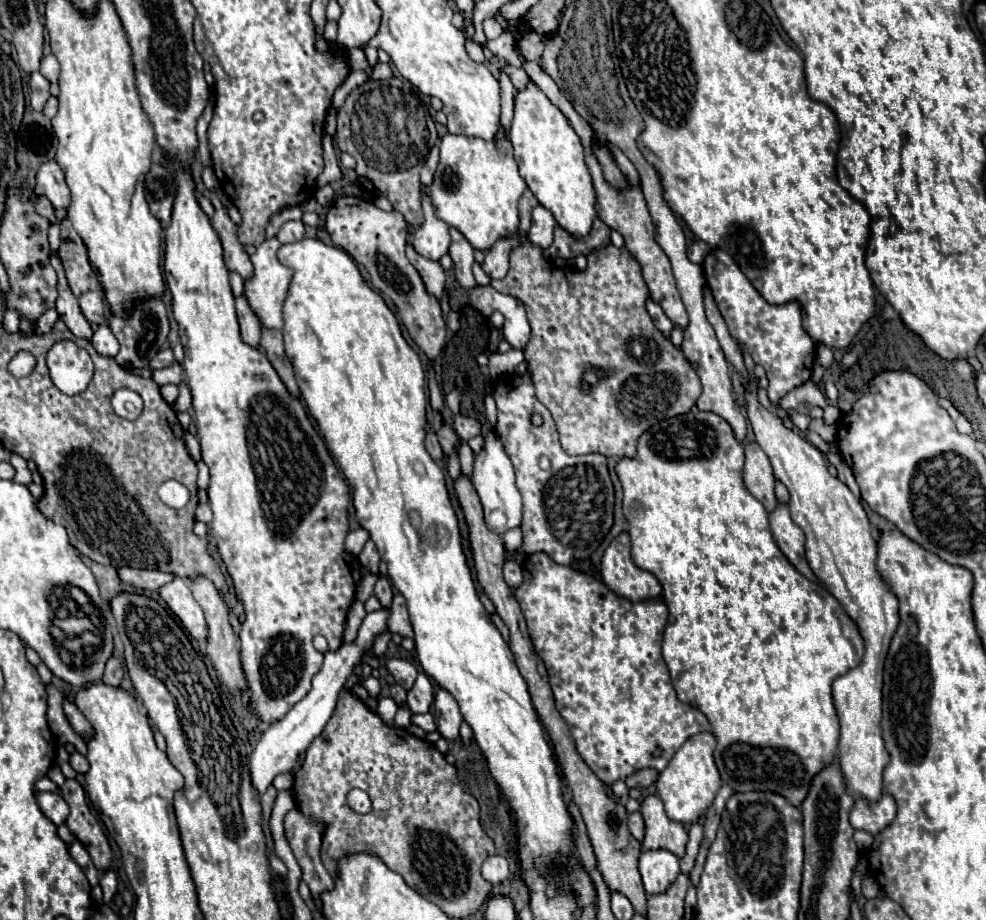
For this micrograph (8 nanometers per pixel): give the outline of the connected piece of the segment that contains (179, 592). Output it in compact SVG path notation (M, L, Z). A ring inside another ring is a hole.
M176 576L172 582L164 584L158 590L158 594L168 604L168 608L180 618L180 622L190 632L190 636L194 636L196 640L206 638L208 626L204 620L204 612L202 612L200 604L194 600L188 584L182 578Z

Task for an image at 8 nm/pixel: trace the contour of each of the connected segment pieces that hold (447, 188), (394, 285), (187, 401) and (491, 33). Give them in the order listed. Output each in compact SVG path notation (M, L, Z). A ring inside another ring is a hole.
M500 72L500 123L504 136L498 136L498 140L482 140L446 134L440 144L440 164L430 188L436 216L448 226L460 230L464 238L482 252L490 250L498 240L514 236L520 224L518 200L526 190L526 182L518 174L514 148L508 140L508 128L514 118L514 96L516 90L510 78Z
M340 196L326 214L326 230L332 242L338 248L346 250L358 264L362 264L368 270L372 284L394 302L400 320L406 326L414 344L430 360L438 356L446 342L446 324L442 320L438 300L434 300L434 296L424 290L420 274L404 254L408 240L408 222L404 220L404 216L396 210L384 212L372 202L356 196Z
M184 380L178 384L178 390L180 390L180 394L178 394L176 402L172 404L174 412L178 414L178 412L188 412L188 410L192 410L192 398L190 398L190 390L188 390L188 386L186 386L186 382L184 382Z
M490 18L490 20L484 20L484 32L488 40L494 40L504 32L504 28L496 22L496 18Z

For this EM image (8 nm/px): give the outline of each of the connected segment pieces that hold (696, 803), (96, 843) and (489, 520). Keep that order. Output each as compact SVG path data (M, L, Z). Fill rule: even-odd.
M698 732L682 744L682 748L668 762L668 766L660 772L656 780L656 788L658 788L658 796L664 802L666 814L672 820L680 824L698 822L700 816L708 810L708 806L712 806L714 796L722 786L722 780L714 762L714 748L716 748L716 736L712 732Z
M66 780L62 786L62 796L70 806L70 814L66 818L66 826L70 832L88 848L94 866L104 872L112 862L112 848L108 844L106 834L102 832L102 824L96 816L90 814L84 798L84 790L76 780Z
M488 432L484 436L484 446L474 456L472 484L474 484L474 488L480 496L480 502L482 502L482 508L484 508L484 518L486 518L486 524L492 532L504 534L506 530L520 526L522 498L520 498L520 492L514 484L514 468L510 464L510 458L508 458L498 434L494 434L494 432Z

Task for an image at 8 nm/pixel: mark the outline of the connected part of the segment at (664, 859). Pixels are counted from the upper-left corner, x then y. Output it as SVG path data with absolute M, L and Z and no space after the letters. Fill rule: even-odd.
M642 850L640 874L648 894L664 892L680 874L678 856L670 850Z

